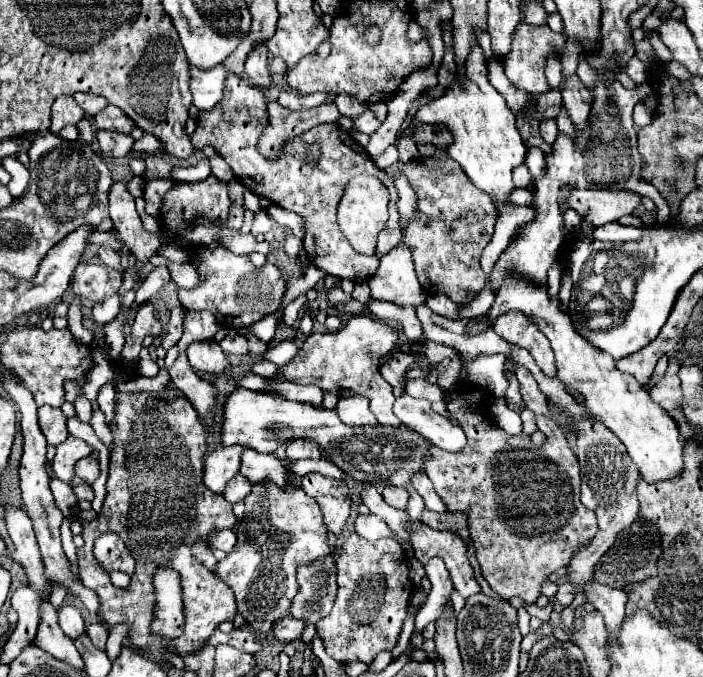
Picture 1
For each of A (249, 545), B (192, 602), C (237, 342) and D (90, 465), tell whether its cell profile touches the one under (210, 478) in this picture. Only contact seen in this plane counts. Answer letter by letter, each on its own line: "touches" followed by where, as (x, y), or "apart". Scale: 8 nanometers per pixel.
A: apart
B: touches (202, 478)
C: apart
D: apart

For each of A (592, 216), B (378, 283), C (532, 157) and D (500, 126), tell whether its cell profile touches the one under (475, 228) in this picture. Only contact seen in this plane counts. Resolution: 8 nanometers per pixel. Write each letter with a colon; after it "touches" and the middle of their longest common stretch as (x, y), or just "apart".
A: apart
B: touches (414, 266)
C: apart
D: touches (468, 178)

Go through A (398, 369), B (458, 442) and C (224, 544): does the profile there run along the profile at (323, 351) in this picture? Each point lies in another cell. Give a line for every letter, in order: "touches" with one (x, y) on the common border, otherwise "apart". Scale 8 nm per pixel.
A: touches (386, 381)
B: touches (393, 412)
C: apart

